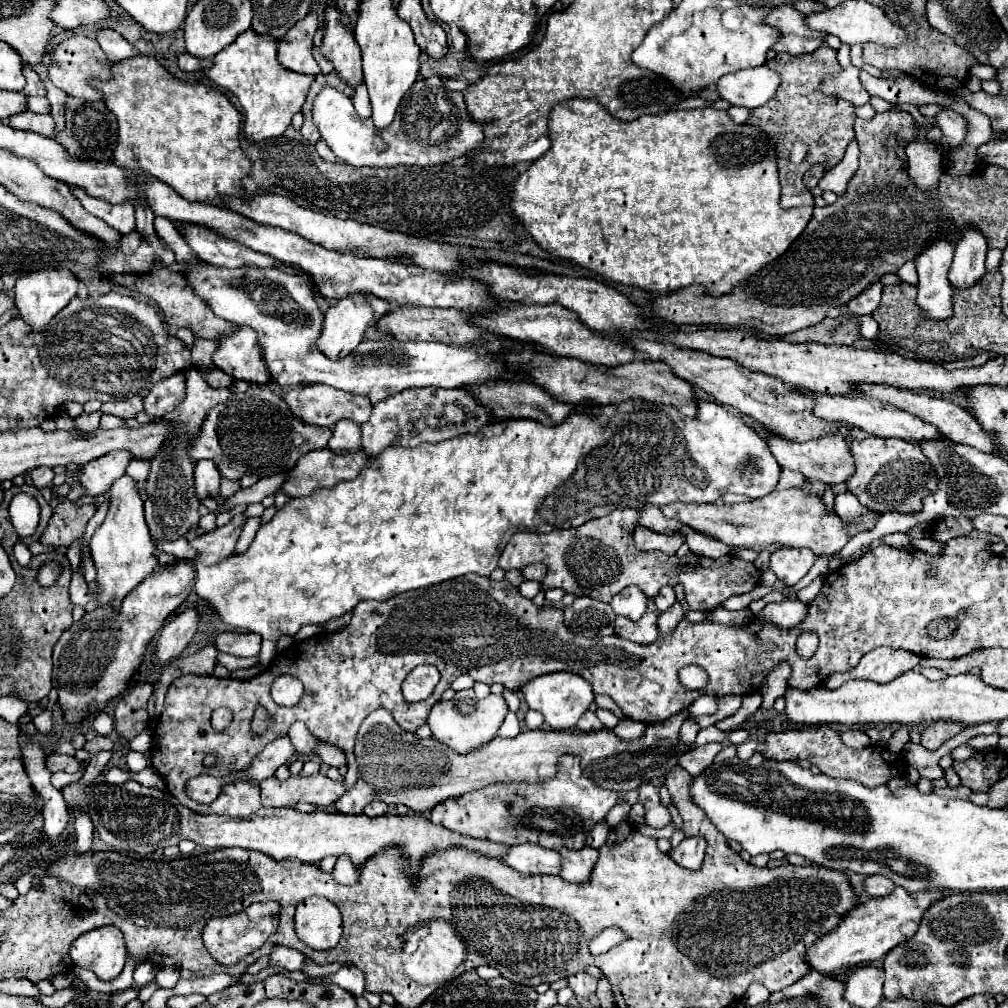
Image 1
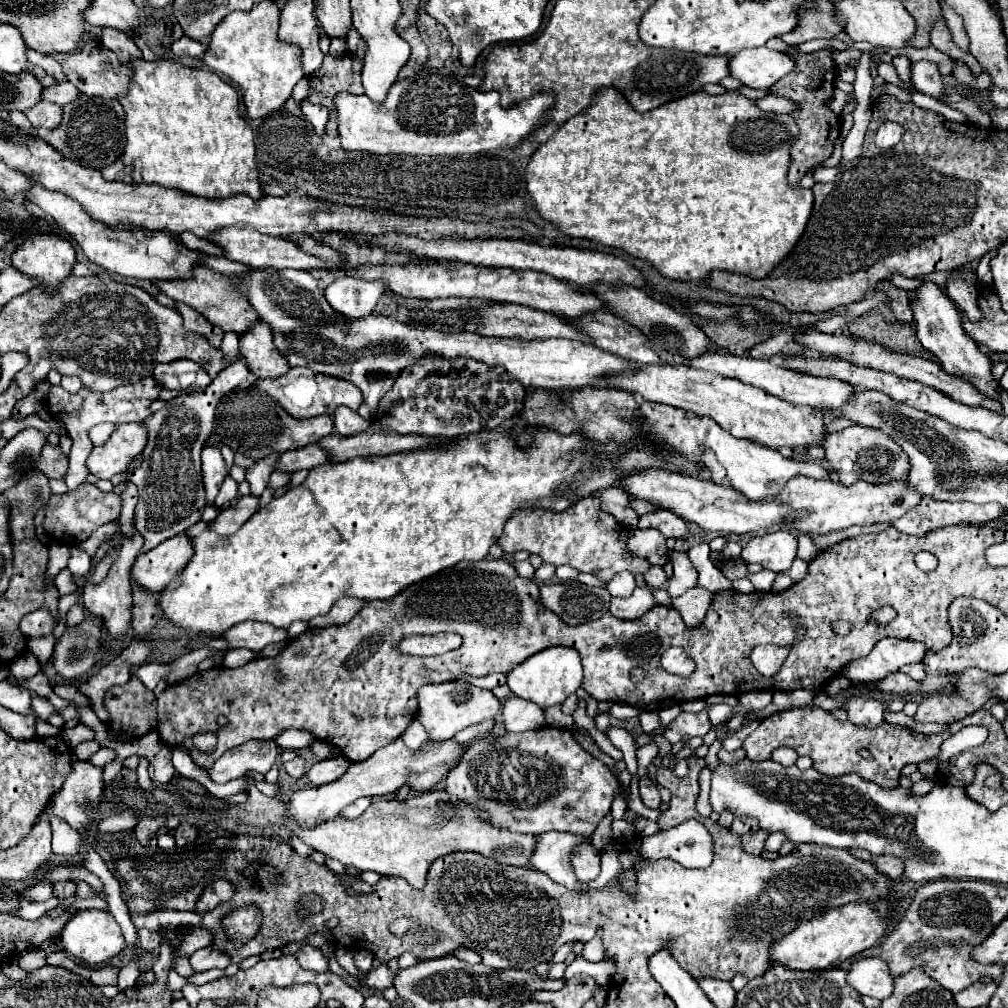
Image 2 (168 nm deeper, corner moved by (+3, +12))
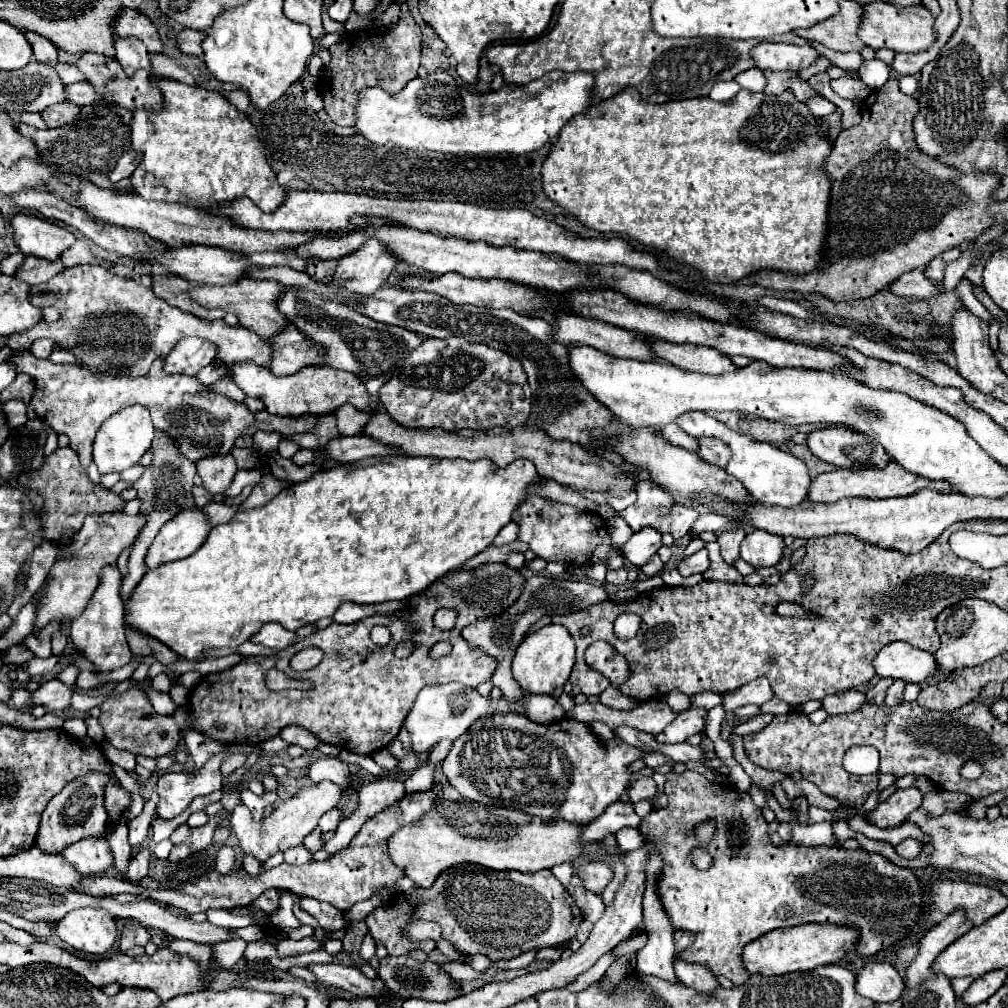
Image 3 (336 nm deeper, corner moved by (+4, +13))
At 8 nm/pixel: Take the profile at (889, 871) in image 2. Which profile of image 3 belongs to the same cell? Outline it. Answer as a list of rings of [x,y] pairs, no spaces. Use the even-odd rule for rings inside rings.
[[[904,839],[904,841],[898,843],[894,849],[896,849],[896,853],[898,853],[902,859],[914,859],[914,857],[918,857],[918,853],[920,853],[920,841],[918,841],[918,839]]]

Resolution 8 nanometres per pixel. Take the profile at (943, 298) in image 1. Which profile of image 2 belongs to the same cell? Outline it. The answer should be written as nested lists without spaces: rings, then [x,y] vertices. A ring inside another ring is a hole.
[[[925,282],[917,288],[919,298],[913,304],[913,318],[917,326],[917,338],[923,344],[925,350],[929,350],[933,356],[939,358],[941,366],[959,378],[969,380],[979,392],[983,392],[989,398],[999,398],[999,384],[991,376],[991,360],[985,356],[979,346],[965,334],[961,328],[961,318],[953,302],[947,298],[943,290],[939,290],[933,282]]]

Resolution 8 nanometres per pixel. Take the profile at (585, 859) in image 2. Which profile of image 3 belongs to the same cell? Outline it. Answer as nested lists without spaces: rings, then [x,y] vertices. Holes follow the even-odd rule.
[[[586,861],[586,863],[580,863],[578,865],[578,871],[576,875],[584,881],[584,887],[592,893],[602,893],[604,887],[610,883],[612,879],[612,869],[604,863],[598,863],[598,861]]]

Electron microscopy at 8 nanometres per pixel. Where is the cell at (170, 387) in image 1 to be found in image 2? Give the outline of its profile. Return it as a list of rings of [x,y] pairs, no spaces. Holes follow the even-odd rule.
[[[177,360],[157,366],[155,380],[169,390],[191,390],[193,386],[205,388],[211,382],[203,366],[193,360]]]

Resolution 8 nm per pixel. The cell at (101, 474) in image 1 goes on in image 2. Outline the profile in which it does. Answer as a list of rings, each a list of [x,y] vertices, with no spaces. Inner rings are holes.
[[[127,422],[117,424],[109,440],[101,446],[95,446],[87,458],[87,468],[91,474],[99,478],[113,478],[127,470],[131,460],[143,452],[147,444],[147,428],[145,424]]]

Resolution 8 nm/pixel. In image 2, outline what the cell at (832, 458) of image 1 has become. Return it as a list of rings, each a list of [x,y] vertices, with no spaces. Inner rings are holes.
[[[637,364],[637,374],[625,374],[613,378],[615,388],[627,390],[651,402],[669,404],[681,410],[689,410],[697,416],[713,418],[721,428],[731,432],[735,438],[747,438],[761,442],[769,448],[801,448],[823,444],[825,422],[823,416],[813,412],[811,406],[795,406],[777,396],[771,396],[755,386],[747,386],[733,378],[719,374],[709,374],[703,370],[693,370],[689,366],[673,364]]]

